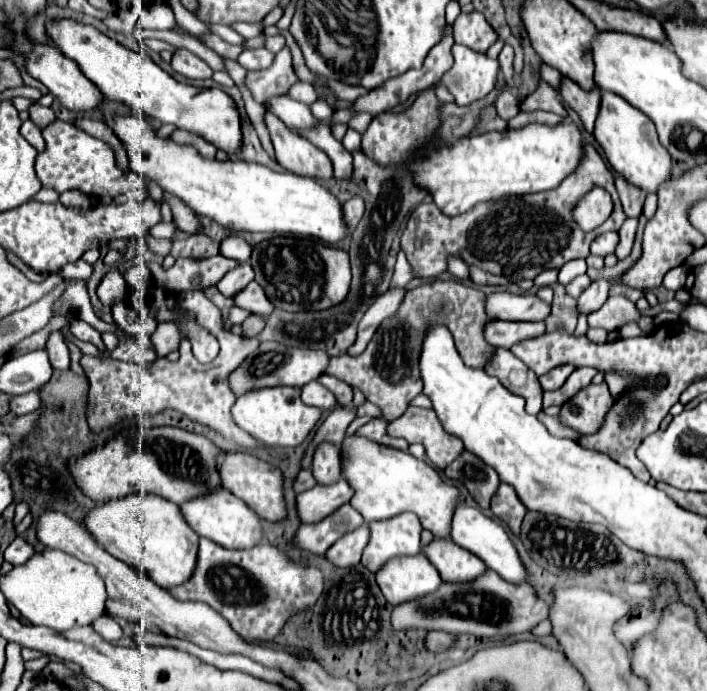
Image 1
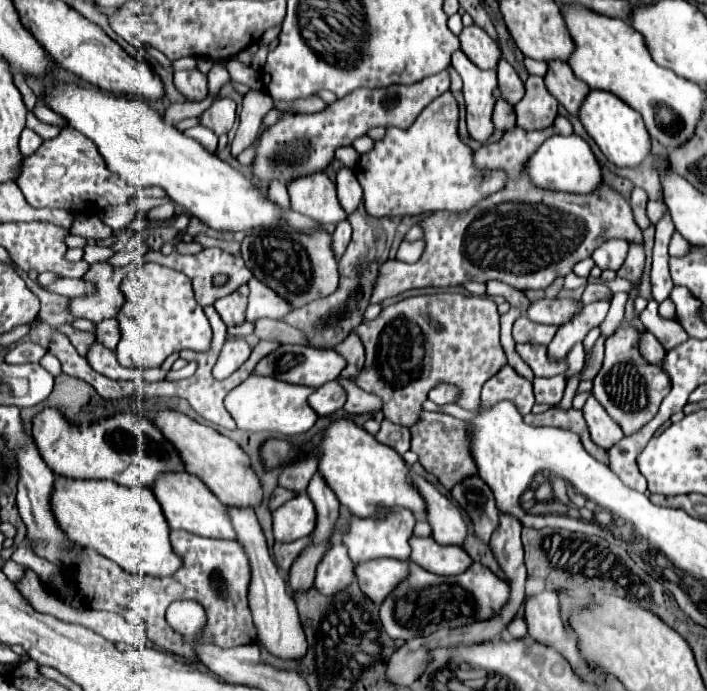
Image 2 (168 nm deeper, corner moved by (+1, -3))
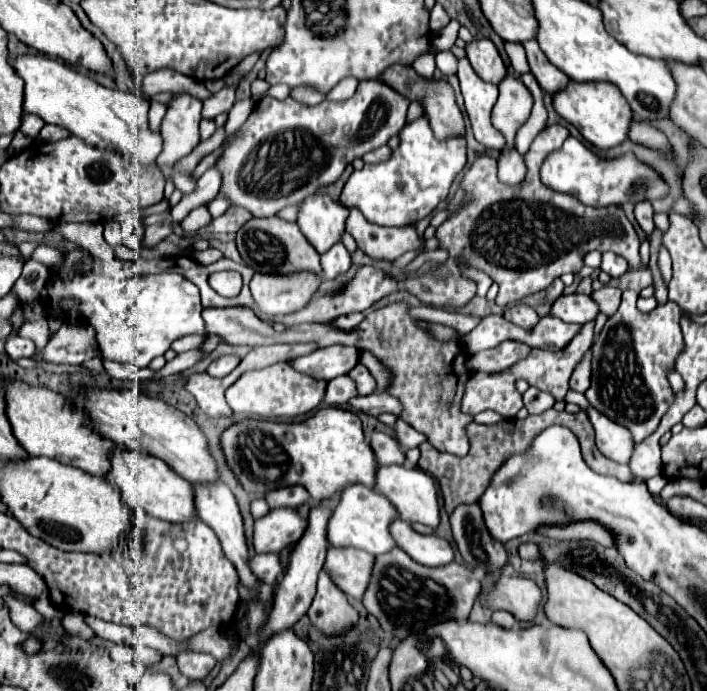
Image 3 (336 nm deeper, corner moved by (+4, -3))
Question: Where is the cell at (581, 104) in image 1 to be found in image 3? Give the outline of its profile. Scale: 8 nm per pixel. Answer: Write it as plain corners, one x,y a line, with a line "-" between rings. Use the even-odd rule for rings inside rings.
528,39
528,43
522,43
522,45
524,45
524,51
528,55
530,73
536,77
538,85
542,87
542,91
556,93
556,91
564,89
566,83
568,83
568,77
558,67
554,67
552,63
548,63
548,59
540,51
536,39

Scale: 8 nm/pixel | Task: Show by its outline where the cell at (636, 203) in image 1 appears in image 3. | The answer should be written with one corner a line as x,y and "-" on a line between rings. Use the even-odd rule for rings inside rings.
642,201
642,203
636,205
636,209
634,209
634,217
636,217
638,225
642,227
642,231
644,231
646,235
650,235
650,233
656,229
656,227
654,227
654,221
652,221
652,217
654,217
654,209
652,209
652,205
650,205
648,201

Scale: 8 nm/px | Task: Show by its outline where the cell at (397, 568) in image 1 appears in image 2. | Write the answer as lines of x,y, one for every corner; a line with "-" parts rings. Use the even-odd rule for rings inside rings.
373,559
355,567
359,587
375,603
383,603
387,595
409,575
411,561
397,559

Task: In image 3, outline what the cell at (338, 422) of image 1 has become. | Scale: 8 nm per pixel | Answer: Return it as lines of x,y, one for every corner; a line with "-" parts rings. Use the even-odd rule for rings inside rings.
284,487
284,489
276,489
270,491
266,495
266,503
270,509
276,507
298,507
302,503
306,503
310,499
310,495
306,493
304,487

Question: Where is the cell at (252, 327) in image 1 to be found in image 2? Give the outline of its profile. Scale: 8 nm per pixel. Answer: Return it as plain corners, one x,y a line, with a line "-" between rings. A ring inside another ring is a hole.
227,339
223,353
217,359
217,365
213,367
213,375
217,375
217,379
225,379
229,377
233,371
237,371
245,359
249,359
251,355
251,347
247,345
247,341
243,339

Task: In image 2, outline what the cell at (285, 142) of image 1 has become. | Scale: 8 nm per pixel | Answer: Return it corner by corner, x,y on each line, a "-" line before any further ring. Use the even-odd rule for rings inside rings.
315,171
311,175
295,177
287,183
291,207
323,225
339,223
347,217
335,195
335,183
327,171

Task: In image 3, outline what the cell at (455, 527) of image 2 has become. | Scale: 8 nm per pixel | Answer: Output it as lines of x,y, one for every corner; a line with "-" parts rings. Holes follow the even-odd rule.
384,465
376,471
376,491
394,503
398,517
410,523
424,523
430,527
438,525
438,491
435,479
426,475
422,469
406,469
404,465

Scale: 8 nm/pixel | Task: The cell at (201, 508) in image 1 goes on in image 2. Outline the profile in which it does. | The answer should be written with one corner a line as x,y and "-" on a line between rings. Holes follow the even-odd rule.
175,473
175,475
163,475
153,487
153,493
157,501
163,507
165,519
171,529
183,529
193,535
201,537
213,537
213,539
235,539
235,529
231,527
229,507
223,505
215,493
197,477
191,473

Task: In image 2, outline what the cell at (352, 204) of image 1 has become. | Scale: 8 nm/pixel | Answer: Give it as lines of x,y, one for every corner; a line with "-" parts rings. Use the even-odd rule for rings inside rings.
343,219
341,223
337,223
337,229
333,233
333,251
337,257
343,255
349,241
351,241
351,225
347,219

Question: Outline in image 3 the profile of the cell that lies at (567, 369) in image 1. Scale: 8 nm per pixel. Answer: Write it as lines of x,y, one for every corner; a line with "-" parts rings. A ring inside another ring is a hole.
530,387
524,393
524,407
528,409
530,415
540,415
544,411
548,411
554,405
554,397
550,393
544,393
536,387

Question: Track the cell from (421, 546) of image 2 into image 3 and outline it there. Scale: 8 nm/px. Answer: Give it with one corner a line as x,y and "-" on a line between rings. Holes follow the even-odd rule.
398,517
394,519
390,531
392,531
392,537
396,539
396,545
420,565
440,567
440,565
452,563
454,559
454,551
448,541
436,535
420,535
410,527
410,523

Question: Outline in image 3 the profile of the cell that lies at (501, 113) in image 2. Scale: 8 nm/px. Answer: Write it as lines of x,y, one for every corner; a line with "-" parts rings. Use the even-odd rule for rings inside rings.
512,149
512,151
502,151
498,159
498,179
506,185
518,185
526,177
526,163
524,159

